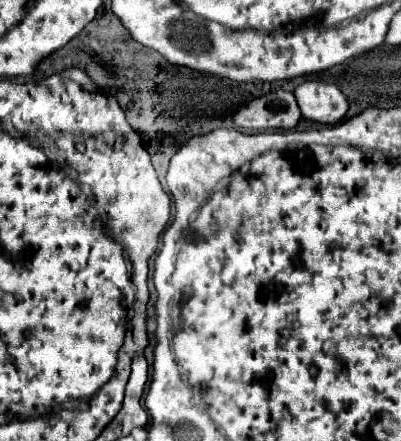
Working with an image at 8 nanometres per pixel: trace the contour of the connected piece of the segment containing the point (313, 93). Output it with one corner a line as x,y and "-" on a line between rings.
307,80
293,90
301,114
307,120
335,124
347,112
347,100
335,84
323,84
317,80

